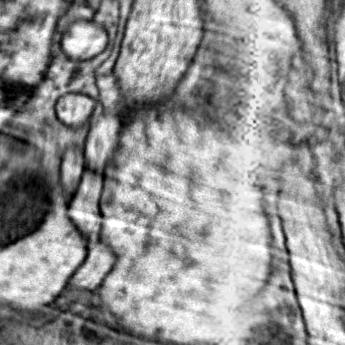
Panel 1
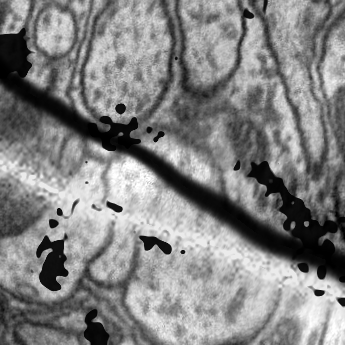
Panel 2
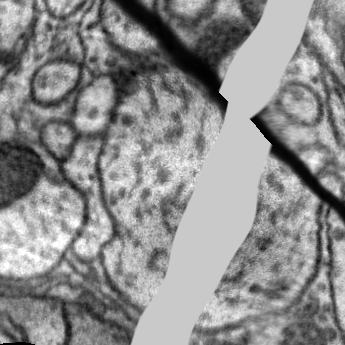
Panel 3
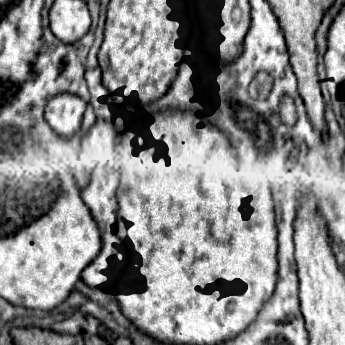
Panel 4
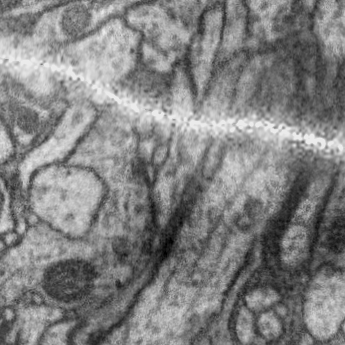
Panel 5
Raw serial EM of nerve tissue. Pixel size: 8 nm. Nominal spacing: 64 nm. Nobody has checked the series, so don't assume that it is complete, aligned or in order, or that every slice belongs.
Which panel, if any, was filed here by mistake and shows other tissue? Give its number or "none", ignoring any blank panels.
5

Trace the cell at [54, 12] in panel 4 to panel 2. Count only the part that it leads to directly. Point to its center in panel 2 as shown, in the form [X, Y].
[55, 28]

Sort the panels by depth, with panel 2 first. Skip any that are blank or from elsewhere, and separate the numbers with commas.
2, 4, 1, 3

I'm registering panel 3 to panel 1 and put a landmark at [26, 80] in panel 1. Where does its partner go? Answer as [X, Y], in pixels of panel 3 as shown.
[7, 47]

